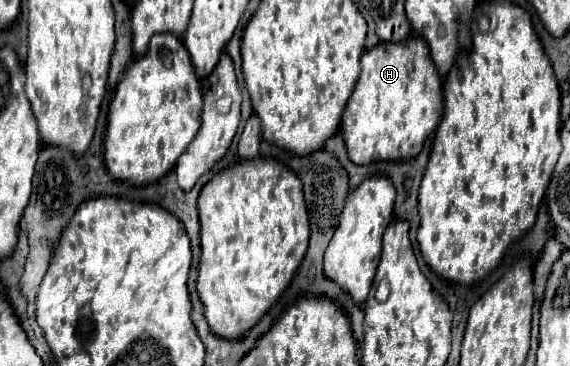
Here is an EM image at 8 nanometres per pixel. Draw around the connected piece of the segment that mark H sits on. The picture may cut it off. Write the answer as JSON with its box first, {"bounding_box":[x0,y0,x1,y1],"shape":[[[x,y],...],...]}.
{"bounding_box":[341,34,441,164],"shape":[[[411,34],[409,40],[401,44],[379,42],[363,52],[361,74],[343,112],[341,132],[347,154],[355,164],[415,158],[423,142],[435,132],[441,114],[441,76],[425,40]]]}

